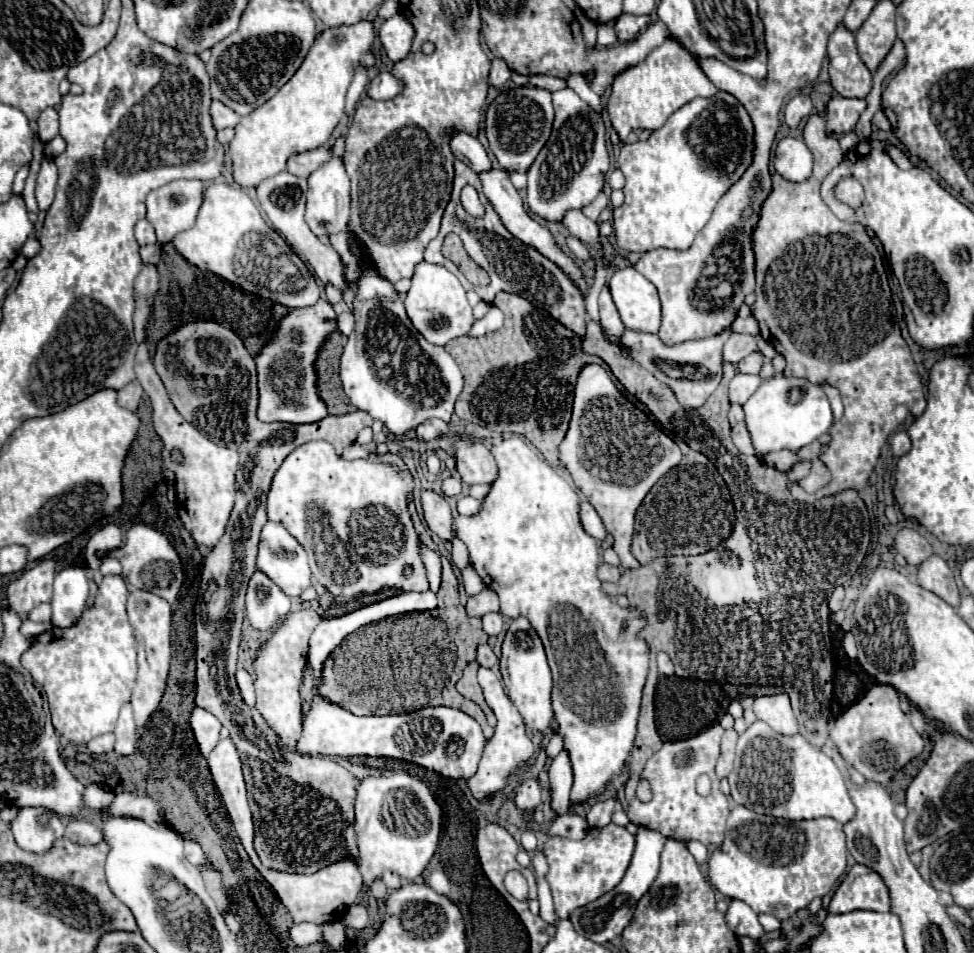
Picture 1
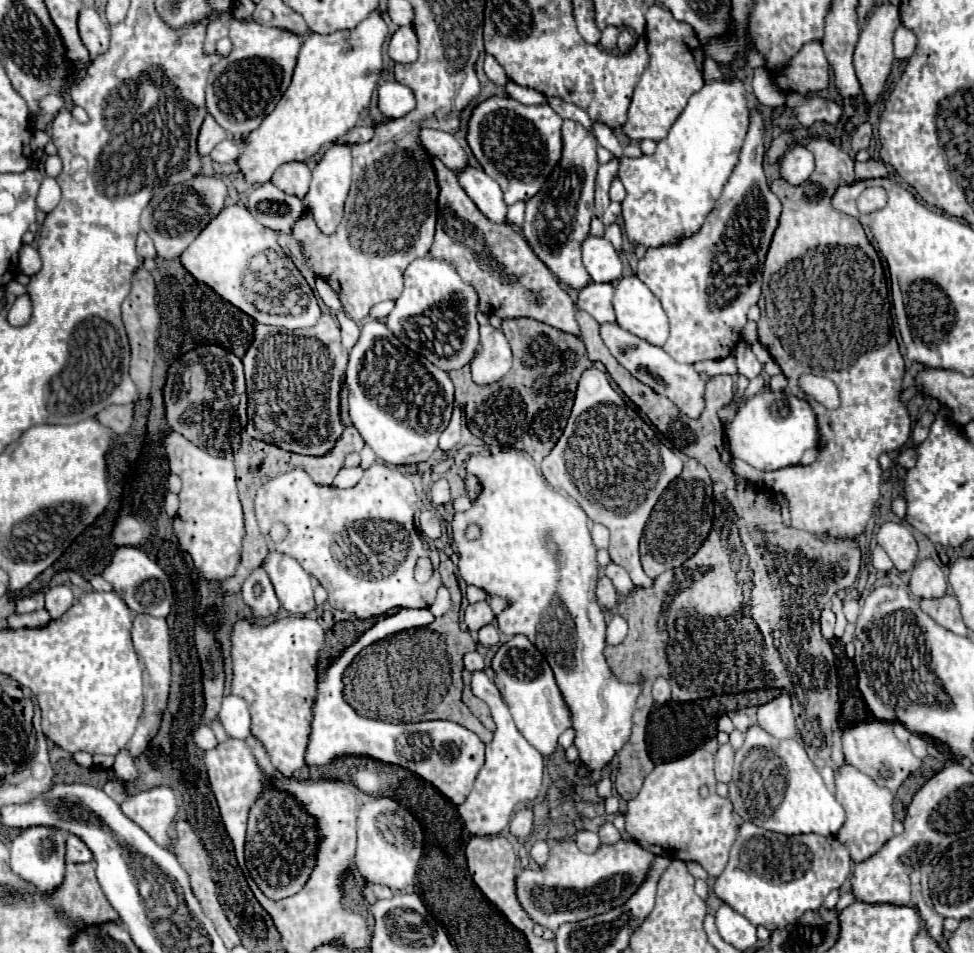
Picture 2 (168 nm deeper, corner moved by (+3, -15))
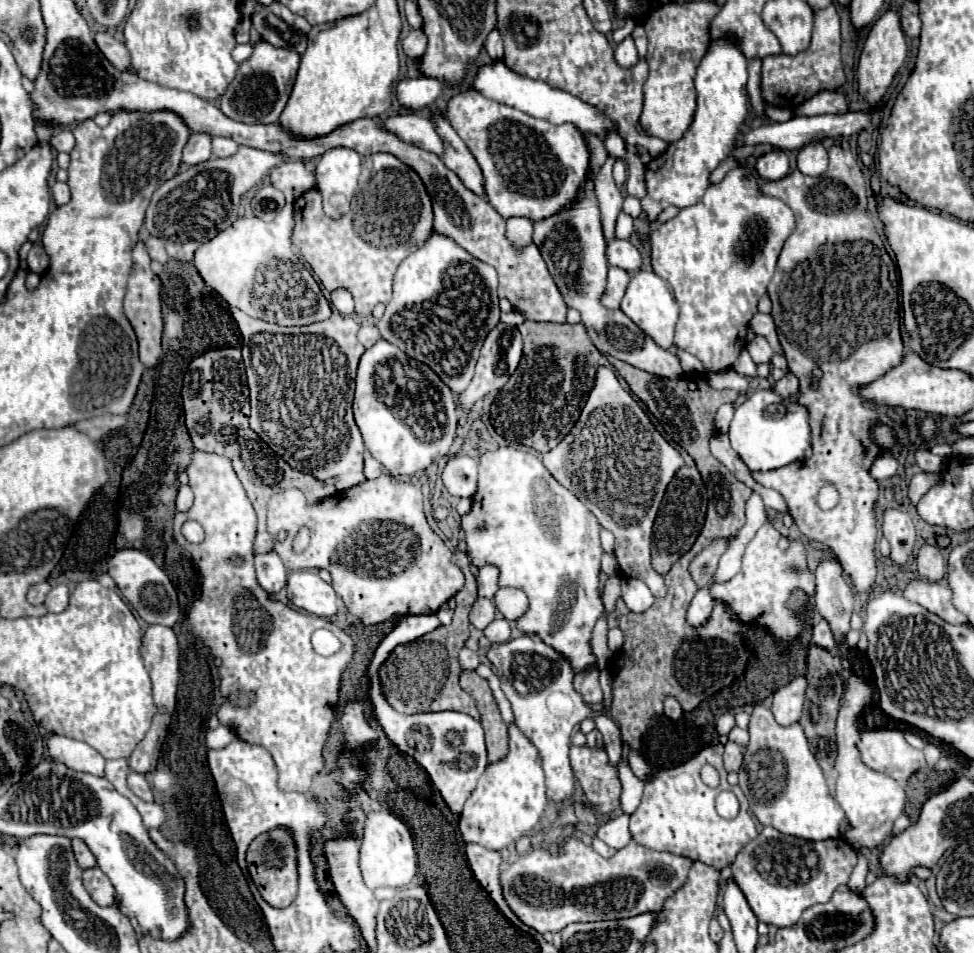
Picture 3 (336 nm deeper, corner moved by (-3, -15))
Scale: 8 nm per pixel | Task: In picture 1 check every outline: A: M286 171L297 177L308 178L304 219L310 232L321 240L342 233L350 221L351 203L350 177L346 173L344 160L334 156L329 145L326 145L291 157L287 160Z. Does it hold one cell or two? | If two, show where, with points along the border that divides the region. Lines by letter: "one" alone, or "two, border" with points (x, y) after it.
A: two, border (332, 154), (328, 160), (318, 166), (307, 177)

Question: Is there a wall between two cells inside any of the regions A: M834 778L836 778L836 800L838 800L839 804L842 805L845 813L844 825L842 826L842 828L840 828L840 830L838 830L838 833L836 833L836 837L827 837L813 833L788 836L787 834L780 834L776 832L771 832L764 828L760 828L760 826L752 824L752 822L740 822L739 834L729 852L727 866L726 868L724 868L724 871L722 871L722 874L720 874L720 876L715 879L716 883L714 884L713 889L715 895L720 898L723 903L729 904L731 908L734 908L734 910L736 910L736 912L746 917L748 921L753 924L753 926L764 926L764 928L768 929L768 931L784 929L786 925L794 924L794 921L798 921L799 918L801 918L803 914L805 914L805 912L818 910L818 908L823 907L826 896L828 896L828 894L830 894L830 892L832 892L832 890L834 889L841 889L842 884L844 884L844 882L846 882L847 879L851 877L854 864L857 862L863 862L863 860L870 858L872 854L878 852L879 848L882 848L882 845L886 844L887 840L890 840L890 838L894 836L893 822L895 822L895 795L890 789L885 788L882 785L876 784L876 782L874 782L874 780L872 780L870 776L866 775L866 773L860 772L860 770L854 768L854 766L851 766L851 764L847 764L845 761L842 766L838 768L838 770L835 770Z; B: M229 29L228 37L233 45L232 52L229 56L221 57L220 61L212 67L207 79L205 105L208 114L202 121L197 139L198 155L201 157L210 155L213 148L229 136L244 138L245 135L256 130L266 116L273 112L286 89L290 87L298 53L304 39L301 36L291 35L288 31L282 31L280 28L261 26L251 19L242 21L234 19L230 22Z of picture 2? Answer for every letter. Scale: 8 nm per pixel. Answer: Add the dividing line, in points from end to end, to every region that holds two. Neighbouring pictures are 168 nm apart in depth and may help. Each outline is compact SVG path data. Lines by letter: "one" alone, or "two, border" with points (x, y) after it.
A: two, border (834, 837), (848, 850), (850, 859), (854, 863)
B: two, border (208, 112), (218, 124), (230, 135)

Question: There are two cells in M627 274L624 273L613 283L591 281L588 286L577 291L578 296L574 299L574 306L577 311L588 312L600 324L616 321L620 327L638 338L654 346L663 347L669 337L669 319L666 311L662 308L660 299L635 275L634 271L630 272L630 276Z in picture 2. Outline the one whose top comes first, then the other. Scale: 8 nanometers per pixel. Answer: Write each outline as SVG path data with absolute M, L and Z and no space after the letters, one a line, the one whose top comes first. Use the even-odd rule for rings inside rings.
M634 271L624 273L620 279L615 281L615 292L613 296L613 307L615 310L616 323L625 328L628 332L635 334L646 342L663 347L669 337L669 319L662 303L652 290L635 275Z
M591 281L588 286L577 291L574 306L577 311L588 312L598 323L613 323L616 320L613 307L615 283Z

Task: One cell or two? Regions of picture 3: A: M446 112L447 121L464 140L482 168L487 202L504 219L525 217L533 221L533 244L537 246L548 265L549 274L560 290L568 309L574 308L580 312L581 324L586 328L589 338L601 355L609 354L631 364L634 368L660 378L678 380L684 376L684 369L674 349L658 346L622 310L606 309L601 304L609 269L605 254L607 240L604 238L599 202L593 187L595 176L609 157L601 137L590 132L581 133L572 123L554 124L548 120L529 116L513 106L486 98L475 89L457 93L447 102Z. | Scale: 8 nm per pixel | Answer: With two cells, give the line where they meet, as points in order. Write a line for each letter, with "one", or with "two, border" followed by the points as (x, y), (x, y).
A: two, border (582, 133), (588, 152), (587, 171), (582, 185), (565, 207), (533, 221)

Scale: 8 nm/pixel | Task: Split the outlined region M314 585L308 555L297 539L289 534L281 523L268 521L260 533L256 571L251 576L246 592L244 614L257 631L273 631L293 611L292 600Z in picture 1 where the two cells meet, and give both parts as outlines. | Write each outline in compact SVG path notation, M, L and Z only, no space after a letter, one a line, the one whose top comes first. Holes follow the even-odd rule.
M267 520L262 528L256 570L265 573L290 599L299 599L307 588L314 585L307 552L281 523Z
M256 570L246 592L244 614L257 631L273 631L293 611L292 601L265 573Z

